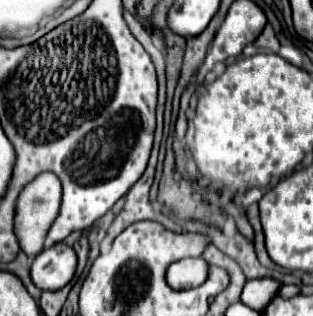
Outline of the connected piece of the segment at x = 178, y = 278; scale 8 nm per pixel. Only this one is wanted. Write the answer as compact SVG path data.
M183 258L169 266L167 284L175 290L187 290L201 286L207 280L209 264L203 258Z

